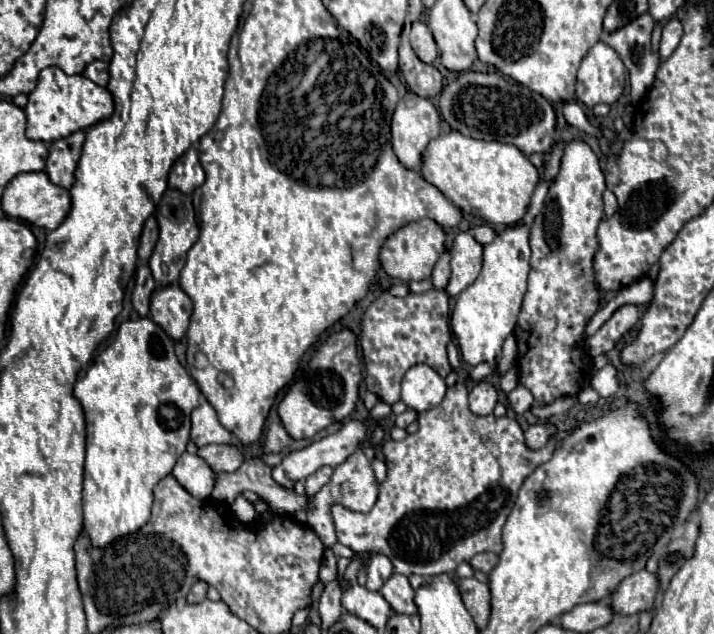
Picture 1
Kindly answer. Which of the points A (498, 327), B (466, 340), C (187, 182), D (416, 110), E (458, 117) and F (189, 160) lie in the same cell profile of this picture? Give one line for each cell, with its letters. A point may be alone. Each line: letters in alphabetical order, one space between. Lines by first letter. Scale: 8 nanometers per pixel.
A B
C F
D
E

